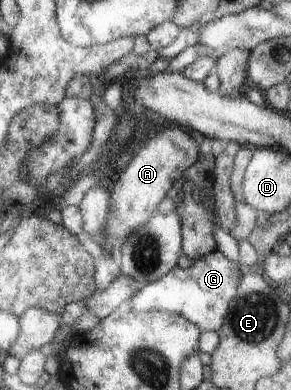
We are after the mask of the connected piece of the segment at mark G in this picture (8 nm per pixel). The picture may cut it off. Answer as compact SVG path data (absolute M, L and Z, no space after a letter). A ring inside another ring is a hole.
M218 250L197 258L187 268L174 266L154 282L140 286L128 299L133 312L160 310L178 314L198 331L216 332L238 287L243 270L235 261L224 258Z

